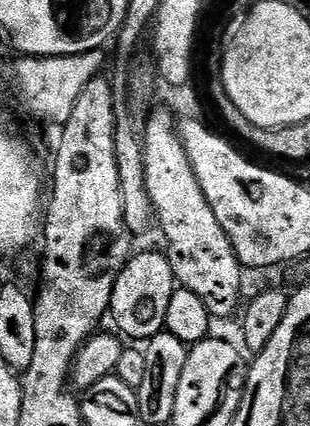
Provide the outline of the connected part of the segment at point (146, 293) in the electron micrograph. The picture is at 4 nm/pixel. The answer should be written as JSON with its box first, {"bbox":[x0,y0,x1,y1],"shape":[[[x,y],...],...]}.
{"bbox":[108,251,174,342],"shape":[[[163,251],[140,252],[137,256],[131,256],[127,257],[126,263],[115,273],[112,293],[108,298],[108,312],[110,320],[112,316],[116,323],[115,331],[121,337],[129,336],[132,342],[147,342],[164,328],[166,306],[174,291],[174,277],[168,257]]]}

